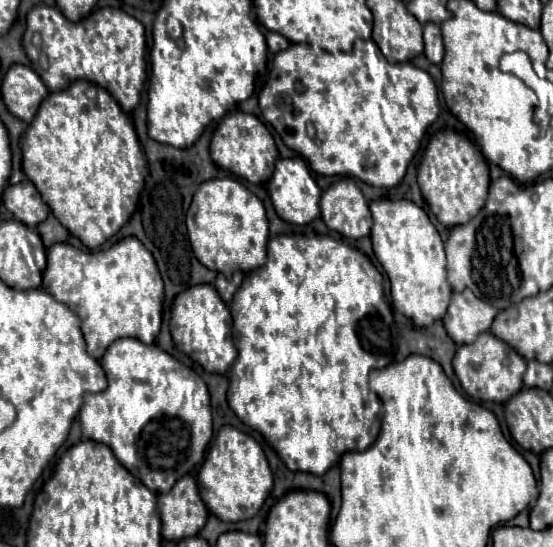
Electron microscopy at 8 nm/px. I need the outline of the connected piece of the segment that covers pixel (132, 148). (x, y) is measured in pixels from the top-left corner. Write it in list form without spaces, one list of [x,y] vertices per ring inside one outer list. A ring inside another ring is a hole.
[[[77,80],[61,92],[51,92],[47,100],[43,100],[39,112],[35,114],[35,120],[29,124],[23,136],[21,150],[23,172],[35,184],[61,226],[77,236],[83,246],[99,248],[135,212],[139,192],[143,190],[145,156],[141,152],[131,120],[105,88],[99,88],[85,80]]]

